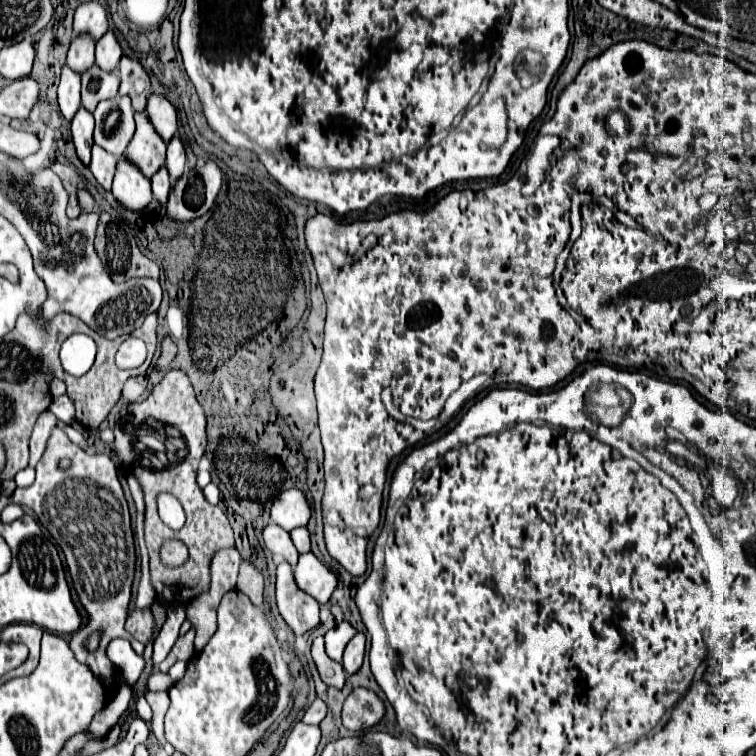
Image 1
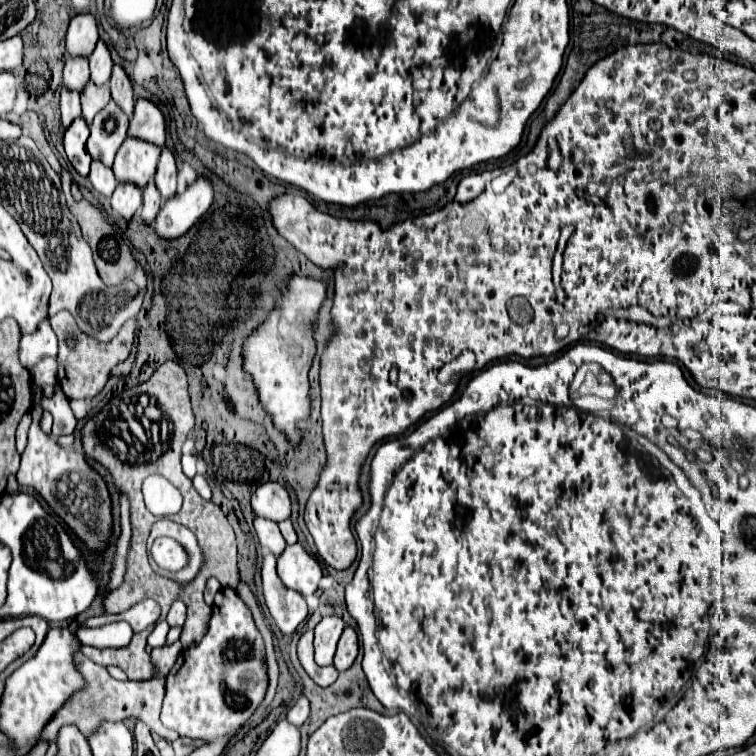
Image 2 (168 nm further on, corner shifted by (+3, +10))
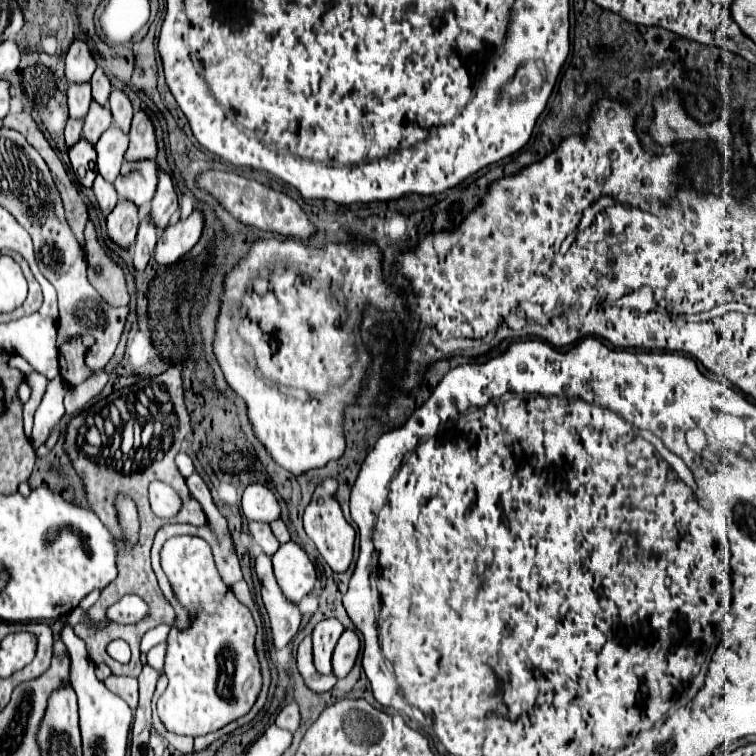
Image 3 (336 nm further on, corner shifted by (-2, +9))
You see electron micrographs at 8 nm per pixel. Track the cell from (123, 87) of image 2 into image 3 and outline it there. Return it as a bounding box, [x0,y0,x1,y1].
[110,91,132,133]

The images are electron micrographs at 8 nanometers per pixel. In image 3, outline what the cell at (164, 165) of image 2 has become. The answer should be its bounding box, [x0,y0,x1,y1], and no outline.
[150,173,178,229]

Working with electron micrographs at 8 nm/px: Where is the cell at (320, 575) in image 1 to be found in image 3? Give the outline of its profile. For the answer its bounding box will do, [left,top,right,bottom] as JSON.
[272,541,316,603]

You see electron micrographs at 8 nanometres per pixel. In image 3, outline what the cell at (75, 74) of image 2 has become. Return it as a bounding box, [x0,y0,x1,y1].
[68,83,92,119]

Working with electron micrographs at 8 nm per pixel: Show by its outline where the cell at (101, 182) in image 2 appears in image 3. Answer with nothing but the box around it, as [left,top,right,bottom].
[92,175,118,217]

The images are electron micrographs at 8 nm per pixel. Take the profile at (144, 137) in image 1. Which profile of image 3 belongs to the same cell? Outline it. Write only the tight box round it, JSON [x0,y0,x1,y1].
[114,161,158,207]

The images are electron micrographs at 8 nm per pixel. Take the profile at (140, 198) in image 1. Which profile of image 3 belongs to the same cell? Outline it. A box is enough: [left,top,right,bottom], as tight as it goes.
[106,201,138,249]

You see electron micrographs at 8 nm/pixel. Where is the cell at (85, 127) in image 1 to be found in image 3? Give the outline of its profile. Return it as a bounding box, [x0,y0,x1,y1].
[68,139,96,187]

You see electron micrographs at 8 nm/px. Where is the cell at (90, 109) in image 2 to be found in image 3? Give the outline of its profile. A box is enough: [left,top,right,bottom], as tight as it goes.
[82,103,112,145]

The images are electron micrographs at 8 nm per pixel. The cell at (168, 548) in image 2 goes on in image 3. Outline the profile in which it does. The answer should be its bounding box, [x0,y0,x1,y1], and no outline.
[158,535,260,735]

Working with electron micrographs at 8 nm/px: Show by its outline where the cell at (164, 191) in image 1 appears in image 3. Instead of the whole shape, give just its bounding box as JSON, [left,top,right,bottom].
[132,215,156,271]

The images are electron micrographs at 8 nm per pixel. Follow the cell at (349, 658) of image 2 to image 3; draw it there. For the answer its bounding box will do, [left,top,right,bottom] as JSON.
[332,629,360,679]

